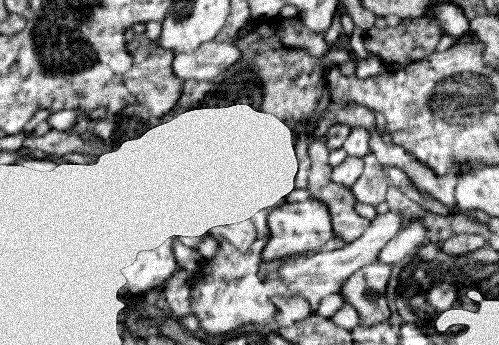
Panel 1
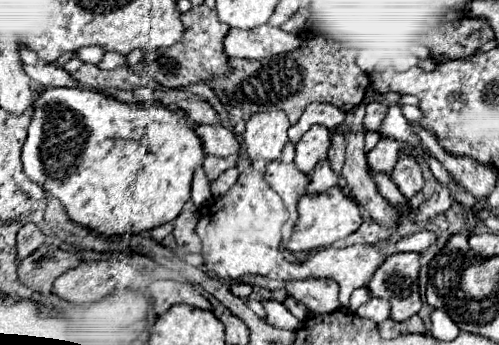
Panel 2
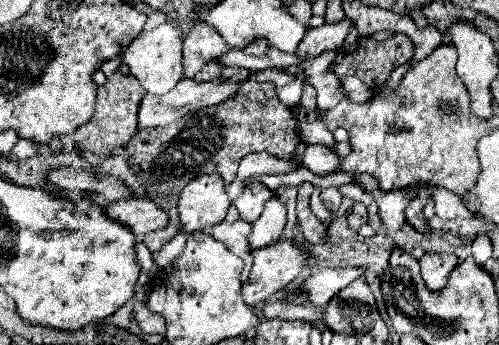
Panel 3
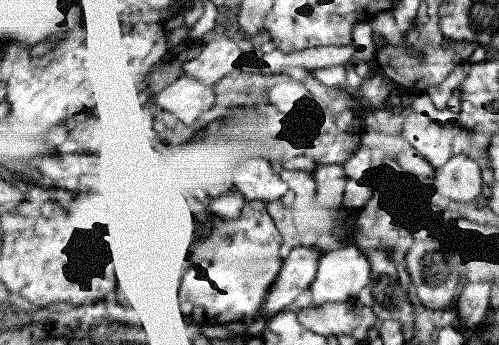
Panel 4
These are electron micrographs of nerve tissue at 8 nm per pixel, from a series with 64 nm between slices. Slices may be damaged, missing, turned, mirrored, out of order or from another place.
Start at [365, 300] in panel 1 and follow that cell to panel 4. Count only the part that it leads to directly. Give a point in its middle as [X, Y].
[385, 296]

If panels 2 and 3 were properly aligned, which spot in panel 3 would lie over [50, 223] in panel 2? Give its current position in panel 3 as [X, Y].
[12, 320]

